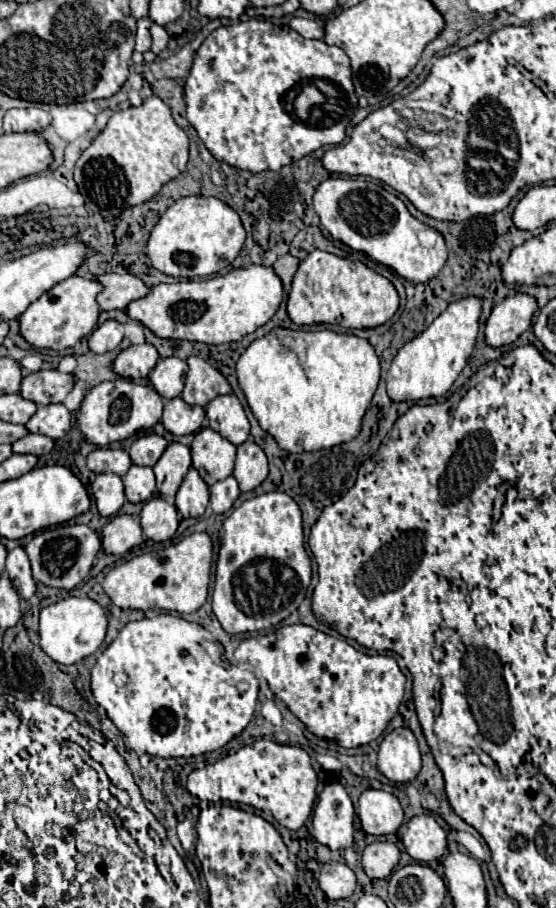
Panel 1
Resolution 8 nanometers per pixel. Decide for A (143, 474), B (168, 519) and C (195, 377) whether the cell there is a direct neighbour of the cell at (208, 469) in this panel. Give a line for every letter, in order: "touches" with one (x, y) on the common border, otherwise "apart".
A: apart
B: apart
C: apart

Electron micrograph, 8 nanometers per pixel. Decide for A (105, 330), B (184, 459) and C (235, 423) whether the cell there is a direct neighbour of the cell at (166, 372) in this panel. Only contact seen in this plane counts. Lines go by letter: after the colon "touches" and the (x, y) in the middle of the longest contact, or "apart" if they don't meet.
A: apart
B: apart
C: apart

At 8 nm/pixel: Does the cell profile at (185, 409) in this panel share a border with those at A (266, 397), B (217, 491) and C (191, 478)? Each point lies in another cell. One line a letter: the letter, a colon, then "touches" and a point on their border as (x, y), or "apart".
A: apart
B: apart
C: apart

